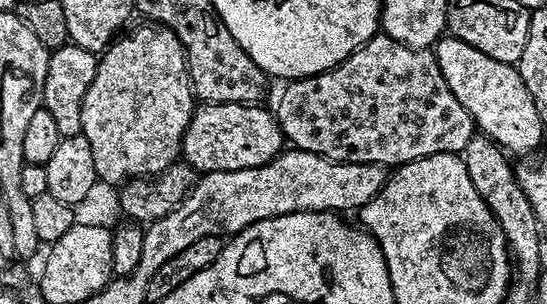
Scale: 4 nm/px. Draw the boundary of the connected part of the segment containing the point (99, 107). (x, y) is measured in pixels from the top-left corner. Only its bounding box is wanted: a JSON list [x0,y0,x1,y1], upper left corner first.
[81,22,195,186]

